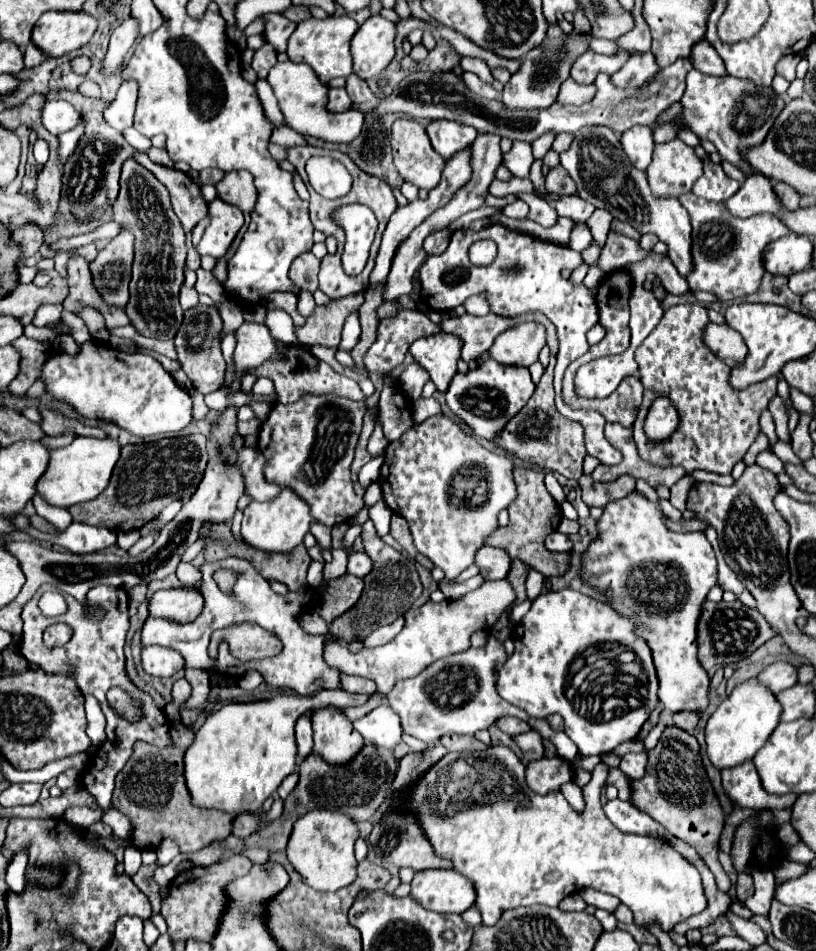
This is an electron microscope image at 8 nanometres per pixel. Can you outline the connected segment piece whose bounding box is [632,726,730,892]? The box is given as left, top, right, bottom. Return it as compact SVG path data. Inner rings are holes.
M676 726L664 730L658 746L648 750L646 776L642 780L632 780L632 804L642 812L648 812L648 816L660 822L674 838L688 842L716 876L718 888L722 892L730 890L730 878L718 862L718 840L724 826L724 812L704 770L700 746L694 736Z

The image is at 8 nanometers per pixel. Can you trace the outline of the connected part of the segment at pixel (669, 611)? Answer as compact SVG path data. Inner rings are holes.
M632 492L630 496L616 500L604 508L602 518L598 520L598 540L594 540L584 554L582 576L592 586L606 592L612 598L612 608L618 614L630 618L636 624L640 636L646 638L652 648L656 672L660 678L658 696L666 710L670 712L698 712L702 714L708 708L708 686L710 678L698 662L696 646L696 624L700 616L702 602L706 600L708 590L716 584L716 556L702 532L670 532L662 522L662 512L656 504L648 502L644 496Z

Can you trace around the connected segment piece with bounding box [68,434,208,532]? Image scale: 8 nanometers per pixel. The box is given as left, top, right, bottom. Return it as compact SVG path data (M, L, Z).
M202 434L182 436L182 438L166 438L156 442L128 444L122 446L122 456L116 462L108 488L94 500L84 504L74 504L68 508L74 522L104 526L108 530L140 530L146 522L154 520L162 508L166 508L176 498L190 498L202 476L208 462L206 438Z

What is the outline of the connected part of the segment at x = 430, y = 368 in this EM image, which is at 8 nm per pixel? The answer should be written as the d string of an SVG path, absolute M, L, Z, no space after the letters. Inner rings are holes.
M438 332L436 336L420 338L410 348L414 360L430 374L430 380L440 392L446 392L448 384L452 382L452 376L456 374L460 350L460 338L448 332Z

